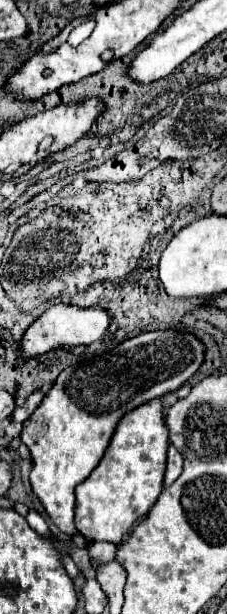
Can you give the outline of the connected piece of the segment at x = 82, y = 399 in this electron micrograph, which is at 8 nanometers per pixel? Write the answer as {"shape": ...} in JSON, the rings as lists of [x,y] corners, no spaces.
{"shape":[[[157,330],[125,340],[111,352],[65,368],[49,394],[23,426],[21,440],[31,452],[31,490],[63,534],[77,534],[73,522],[75,486],[101,462],[119,420],[137,406],[185,384],[201,366],[205,346],[185,330]]]}

